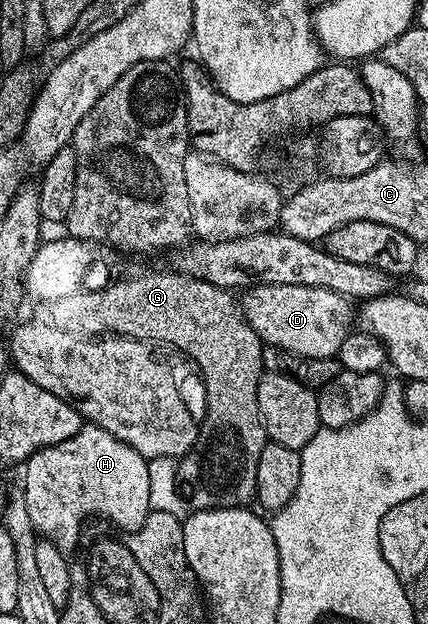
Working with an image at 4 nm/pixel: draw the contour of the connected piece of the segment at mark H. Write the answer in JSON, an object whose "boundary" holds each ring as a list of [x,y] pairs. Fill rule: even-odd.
{"boundary":[[[82,424],[81,430],[71,435],[71,439],[32,453],[24,462],[24,469],[23,496],[33,529],[66,555],[78,548],[85,517],[110,517],[118,530],[134,533],[143,527],[151,512],[147,458],[97,425]]]}

